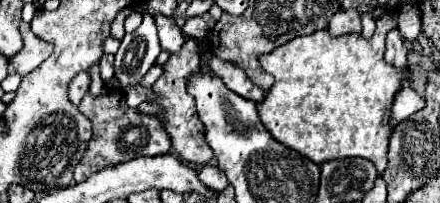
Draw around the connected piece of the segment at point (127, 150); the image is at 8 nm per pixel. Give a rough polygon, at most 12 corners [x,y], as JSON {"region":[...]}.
{"region":[[121,89],[87,93],[79,111],[93,139],[77,183],[103,167],[163,155],[171,139],[155,115],[127,107]]}

